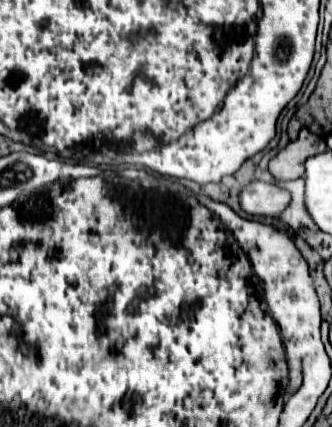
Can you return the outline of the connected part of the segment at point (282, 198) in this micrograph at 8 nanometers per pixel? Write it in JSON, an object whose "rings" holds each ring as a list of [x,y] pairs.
{"rings":[[[251,181],[239,193],[239,205],[249,215],[269,215],[277,217],[289,205],[289,193],[277,185],[263,181]]]}

